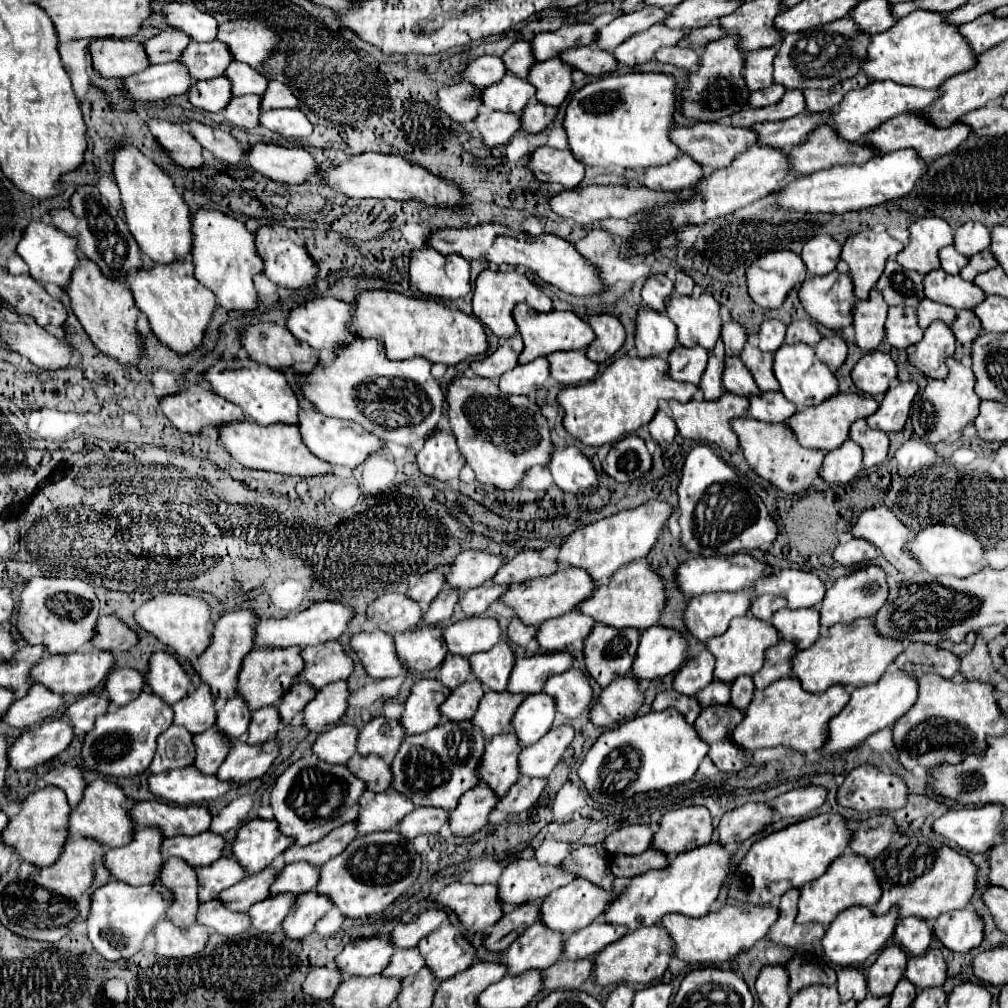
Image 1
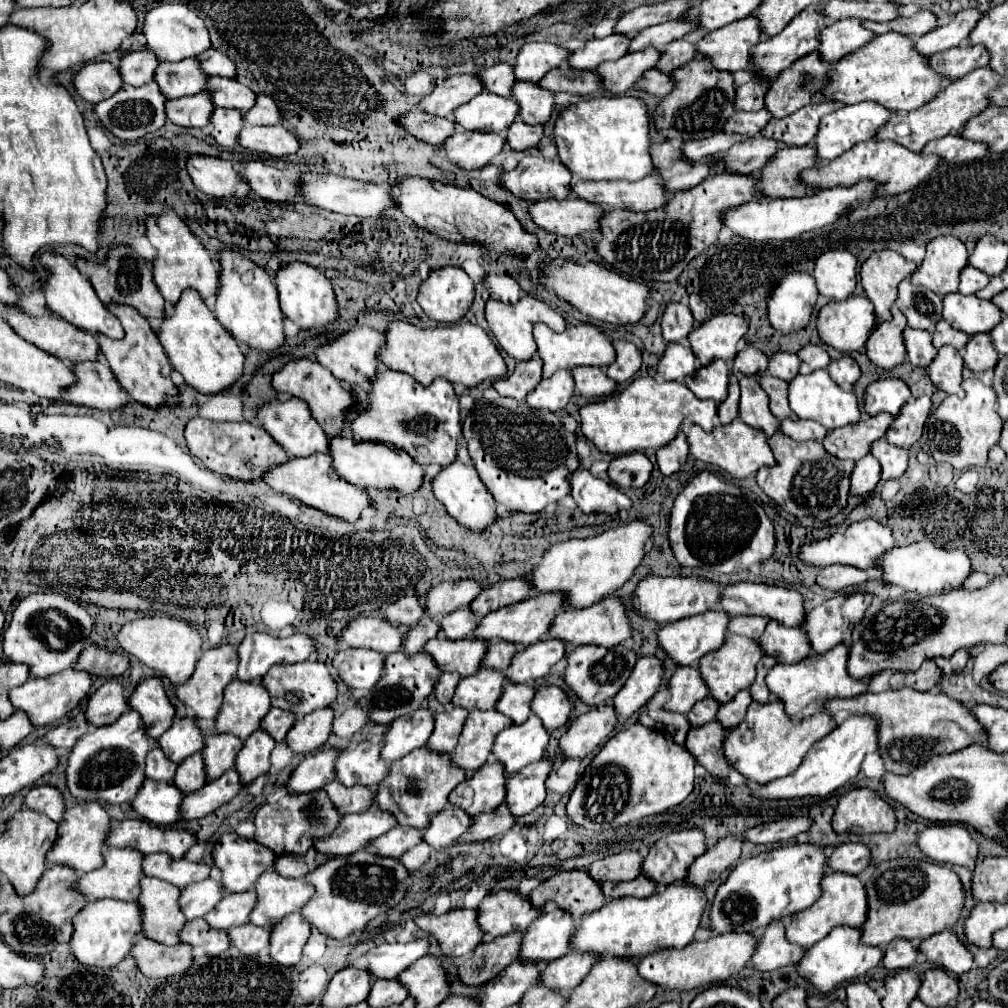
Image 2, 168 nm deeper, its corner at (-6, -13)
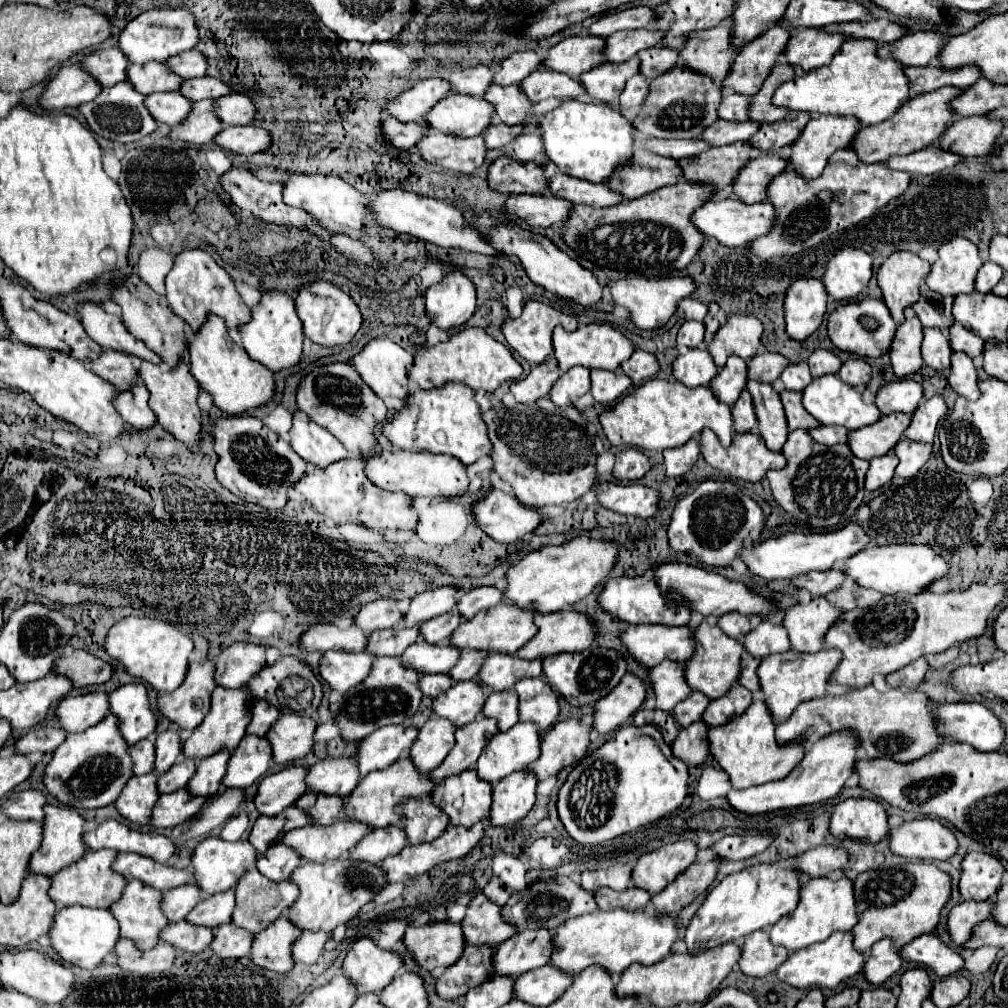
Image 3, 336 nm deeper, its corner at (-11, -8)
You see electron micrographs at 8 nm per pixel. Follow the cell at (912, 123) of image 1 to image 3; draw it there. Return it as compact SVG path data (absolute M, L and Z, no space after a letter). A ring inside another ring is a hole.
M850 147L838 149L828 159L822 175L816 179L808 181L784 171L776 175L766 187L766 201L776 207L776 227L772 227L774 231L768 231L768 235L762 235L760 239L746 243L744 247L752 249L752 253L758 255L758 259L762 261L774 261L778 257L788 259L802 251L814 249L826 239L826 235L860 223L876 209L884 207L890 199L900 197L910 185L910 179L912 177L908 173L890 171L888 167L884 167L884 163L860 163ZM824 189L834 193L834 197L828 201L818 199L818 193Z

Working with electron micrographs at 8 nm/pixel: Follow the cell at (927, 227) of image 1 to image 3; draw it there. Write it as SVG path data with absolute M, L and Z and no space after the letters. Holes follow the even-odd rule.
M954 237L938 253L940 259L932 265L926 285L940 295L956 297L960 293L972 293L976 273L984 265L978 247L964 237Z

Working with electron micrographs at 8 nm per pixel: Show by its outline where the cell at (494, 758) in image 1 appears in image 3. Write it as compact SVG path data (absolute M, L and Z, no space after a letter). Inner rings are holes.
M464 771L458 777L448 777L438 783L430 801L448 815L450 827L472 827L488 817L492 785L480 781L476 771Z

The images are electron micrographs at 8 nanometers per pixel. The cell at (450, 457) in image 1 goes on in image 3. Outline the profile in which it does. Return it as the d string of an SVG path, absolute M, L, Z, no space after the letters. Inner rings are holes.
M492 489L474 505L474 515L480 529L498 543L520 541L524 535L534 533L544 521L542 513L498 489Z

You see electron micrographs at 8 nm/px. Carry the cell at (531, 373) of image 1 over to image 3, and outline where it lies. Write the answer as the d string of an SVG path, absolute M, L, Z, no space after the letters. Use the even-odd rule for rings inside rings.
M572 367L566 371L550 391L550 399L558 407L576 403L584 393L590 391L590 371L586 367Z

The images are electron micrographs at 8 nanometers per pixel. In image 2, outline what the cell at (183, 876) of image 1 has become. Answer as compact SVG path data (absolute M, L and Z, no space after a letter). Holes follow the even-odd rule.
M145 876L141 880L141 896L137 902L143 908L143 936L167 946L179 944L179 932L187 918L179 908L181 890L163 880Z

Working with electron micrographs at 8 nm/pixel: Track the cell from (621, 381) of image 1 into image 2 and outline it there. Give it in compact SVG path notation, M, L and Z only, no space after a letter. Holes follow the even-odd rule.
M635 378L627 384L621 392L607 396L601 402L587 404L579 410L581 414L581 432L583 436L595 444L595 448L603 454L629 454L641 452L647 448L661 448L671 442L681 422L693 420L703 430L711 432L715 426L717 416L717 402L715 400L701 400L689 392L689 388L681 382L657 382L655 378Z

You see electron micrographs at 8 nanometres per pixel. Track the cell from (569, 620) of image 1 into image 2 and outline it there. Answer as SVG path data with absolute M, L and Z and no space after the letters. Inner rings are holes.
M539 640L531 646L519 650L505 670L507 680L511 682L529 682L549 674L549 670L563 658L567 658L569 644L561 640Z

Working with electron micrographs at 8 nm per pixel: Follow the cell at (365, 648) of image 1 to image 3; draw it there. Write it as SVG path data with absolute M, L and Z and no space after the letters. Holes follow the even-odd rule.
M326 651L318 663L318 675L330 685L332 691L344 693L356 687L370 671L374 657L362 653Z

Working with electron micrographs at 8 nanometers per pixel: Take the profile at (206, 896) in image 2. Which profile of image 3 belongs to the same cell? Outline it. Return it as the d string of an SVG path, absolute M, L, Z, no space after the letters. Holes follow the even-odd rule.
M186 883L184 887L176 887L172 891L162 893L162 911L166 915L166 919L170 923L178 923L182 921L188 911L192 911L192 907L202 899L202 893L196 885Z

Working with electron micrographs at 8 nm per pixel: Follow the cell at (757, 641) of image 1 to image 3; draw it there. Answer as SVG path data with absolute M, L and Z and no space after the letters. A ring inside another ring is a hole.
M706 619L692 631L692 639L696 651L692 659L688 659L688 663L684 665L684 679L694 691L708 695L708 699L720 699L738 681L740 657L744 653L744 647L740 641L730 639L724 631L720 631L720 627L710 625Z

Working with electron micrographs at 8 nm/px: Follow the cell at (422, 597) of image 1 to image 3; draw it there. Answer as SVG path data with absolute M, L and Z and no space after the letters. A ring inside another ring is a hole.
M378 599L360 607L358 615L354 617L354 625L360 627L364 633L372 633L376 629L390 629L404 619L402 611L396 607L394 599Z

